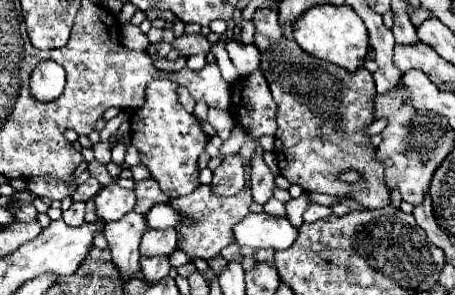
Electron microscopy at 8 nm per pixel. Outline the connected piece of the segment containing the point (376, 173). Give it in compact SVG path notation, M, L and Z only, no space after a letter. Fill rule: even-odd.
M282 37L282 41L272 41L268 51L260 51L260 71L264 73L278 105L274 155L280 173L306 191L350 197L364 209L390 205L384 169L376 157L376 147L366 133L366 127L376 119L376 87L372 73L364 67L350 73L328 61L318 61L302 51L296 41L286 37ZM346 169L362 173L362 181L354 185L338 181L338 173L344 173Z

